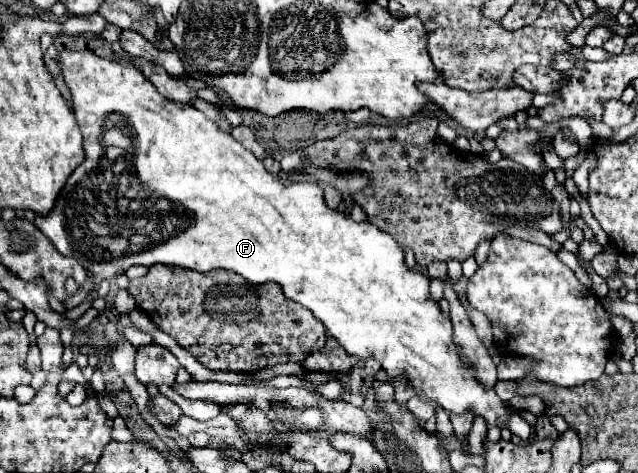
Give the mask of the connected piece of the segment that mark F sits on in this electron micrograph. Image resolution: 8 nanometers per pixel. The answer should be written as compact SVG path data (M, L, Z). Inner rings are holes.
M61 51L59 57L57 57L57 61L61 63L61 75L65 79L65 85L67 85L69 93L71 93L71 101L73 101L77 123L79 123L81 133L83 133L83 149L85 149L85 161L69 175L69 179L67 179L65 187L61 189L61 193L59 193L57 203L53 205L53 209L47 215L35 215L35 225L51 239L51 243L59 249L61 255L79 259L85 265L85 269L91 271L95 275L95 279L99 279L99 281L101 279L109 279L109 277L117 275L119 271L127 271L131 265L147 265L147 267L151 267L151 265L157 265L157 263L171 265L171 267L183 267L183 269L197 269L201 273L207 273L207 271L213 271L213 269L227 269L227 271L243 275L251 283L275 281L275 283L281 285L285 297L289 297L291 301L303 305L317 319L321 319L323 325L327 327L327 333L331 337L335 337L345 347L345 351L349 355L355 355L359 359L367 359L367 357L381 359L383 370L387 371L389 377L407 375L407 379L413 383L413 387L415 387L417 393L425 395L427 399L437 401L447 411L463 413L465 409L471 407L477 415L483 415L487 419L487 423L495 423L499 427L509 427L511 433L519 435L521 439L529 437L529 423L525 419L521 419L517 413L509 415L509 411L505 409L505 403L495 395L495 391L485 393L485 389L477 383L477 379L473 377L473 367L469 367L469 365L465 365L465 363L459 361L459 349L451 341L451 335L453 335L451 319L443 317L439 305L429 299L429 279L425 275L421 275L419 271L409 271L405 267L405 263L403 263L405 253L403 253L403 249L397 245L397 241L389 233L385 233L385 231L381 231L375 225L369 225L365 221L363 223L355 223L347 213L329 209L325 205L325 201L323 201L323 189L319 187L317 181L295 181L291 185L285 185L285 183L273 179L269 175L269 171L265 169L265 165L251 151L247 151L241 143L237 143L229 133L223 133L211 119L207 119L195 107L185 105L185 103L177 103L177 101L171 101L171 99L163 97L135 67L101 59L95 53L91 53L91 51L83 51L83 53ZM113 125L115 127L123 127L121 131L127 131L127 135L133 137L131 139L131 145L135 149L133 155L131 155L131 161L133 161L133 171L131 173L133 173L133 177L127 177L129 183L123 183L123 179L115 179L117 183L113 183L113 179L109 175L103 175L105 161L107 161L105 145L103 145L103 135L105 135L105 129L113 127Z

